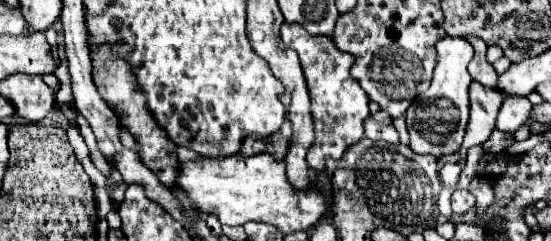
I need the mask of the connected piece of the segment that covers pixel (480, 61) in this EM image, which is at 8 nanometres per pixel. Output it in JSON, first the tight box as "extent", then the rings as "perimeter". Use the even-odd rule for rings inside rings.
{"extent":[466,34,498,88],"perimeter":[[[466,34],[466,40],[472,44],[472,48],[474,48],[474,58],[472,58],[472,62],[468,64],[468,72],[470,72],[470,76],[476,80],[476,82],[480,82],[482,86],[490,86],[490,88],[494,88],[494,82],[498,80],[498,74],[496,74],[496,70],[492,68],[492,64],[488,64],[488,60],[486,60],[486,42],[482,42],[478,36],[474,36],[474,34]]]}

